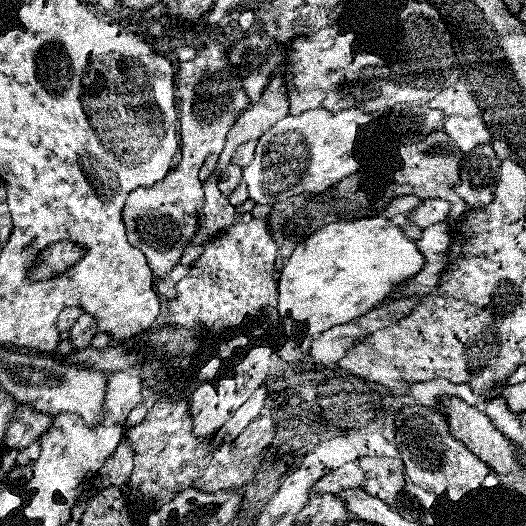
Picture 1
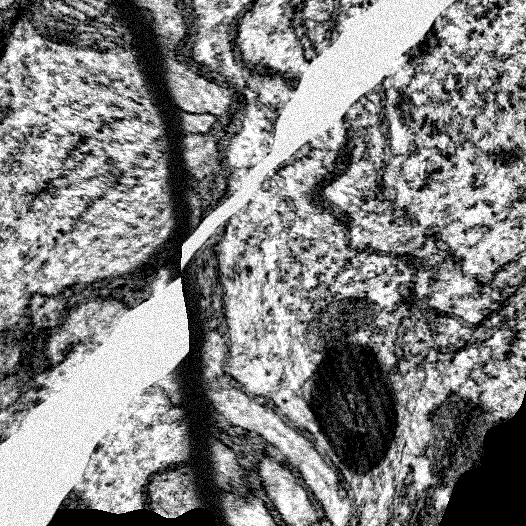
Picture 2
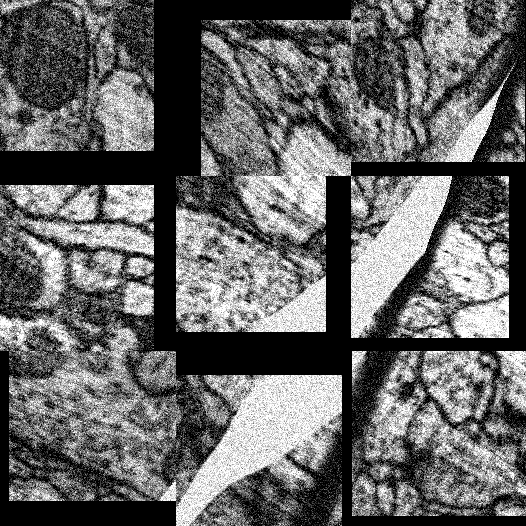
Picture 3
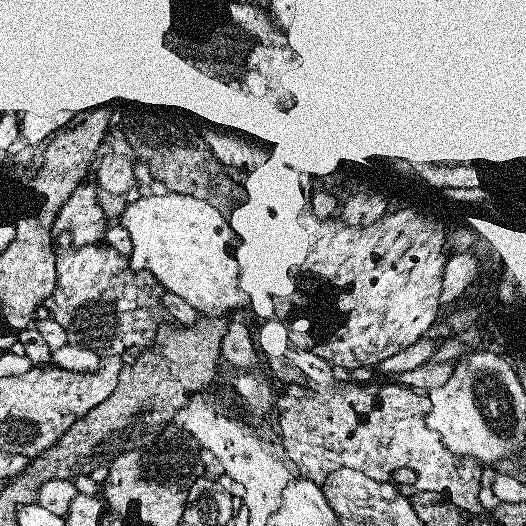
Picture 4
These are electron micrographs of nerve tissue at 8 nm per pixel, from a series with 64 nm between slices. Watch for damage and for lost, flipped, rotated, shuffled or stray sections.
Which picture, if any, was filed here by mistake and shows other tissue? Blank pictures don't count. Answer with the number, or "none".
2

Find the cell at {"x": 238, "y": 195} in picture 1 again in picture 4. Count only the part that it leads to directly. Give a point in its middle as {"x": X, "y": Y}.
{"x": 323, "y": 206}

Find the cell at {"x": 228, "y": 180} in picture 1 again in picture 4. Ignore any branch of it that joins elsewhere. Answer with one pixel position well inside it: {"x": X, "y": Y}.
{"x": 361, "y": 209}

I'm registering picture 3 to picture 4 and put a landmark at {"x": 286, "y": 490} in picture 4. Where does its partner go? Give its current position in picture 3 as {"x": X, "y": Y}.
{"x": 472, "y": 294}

